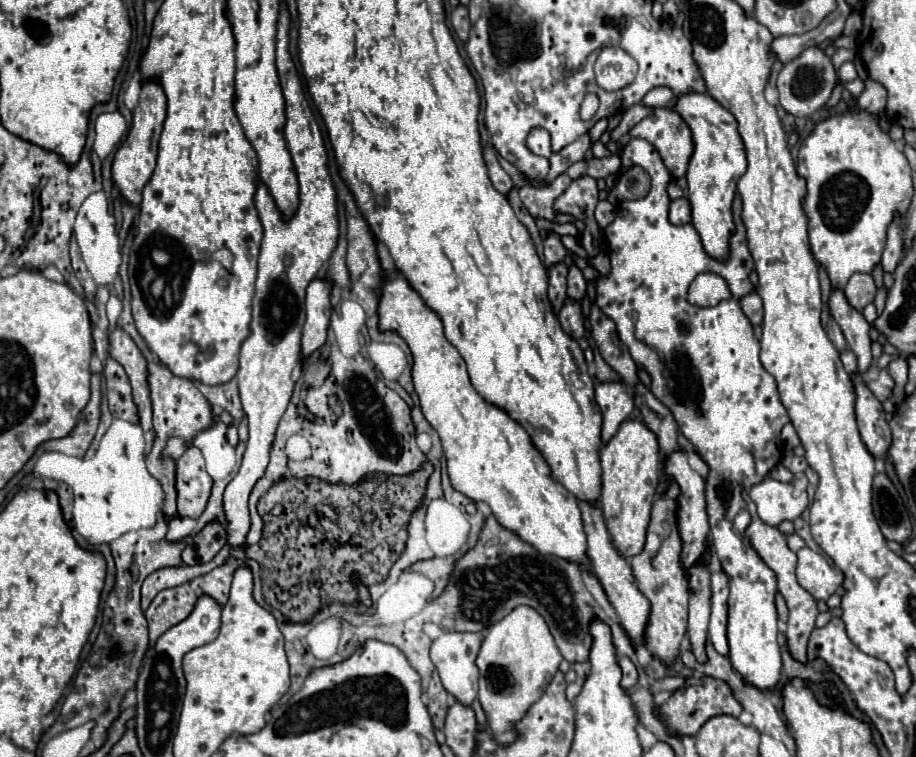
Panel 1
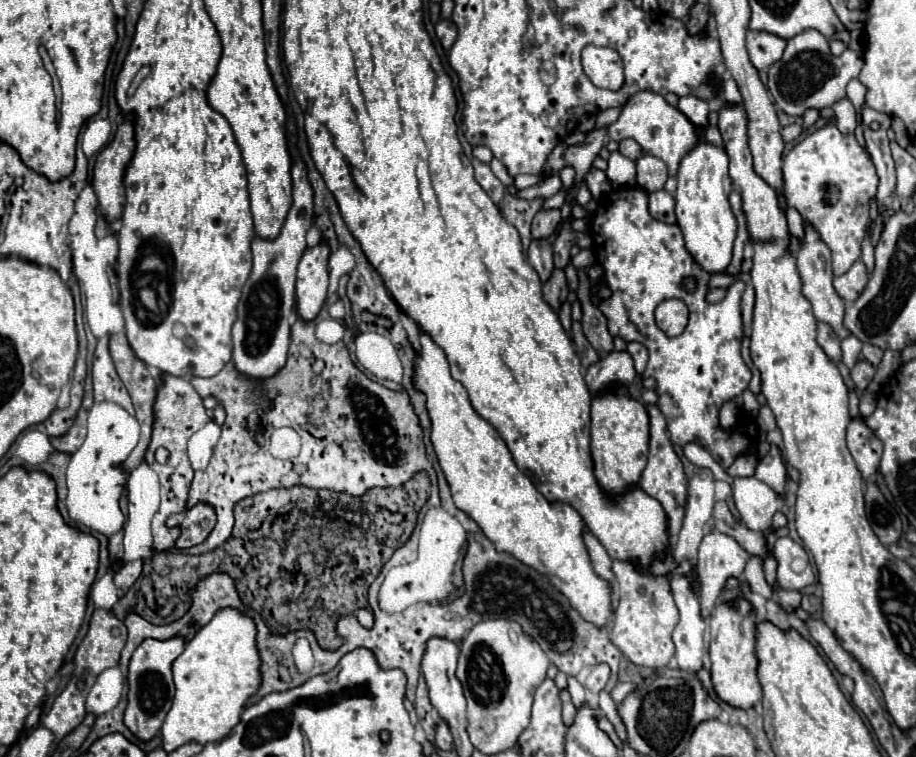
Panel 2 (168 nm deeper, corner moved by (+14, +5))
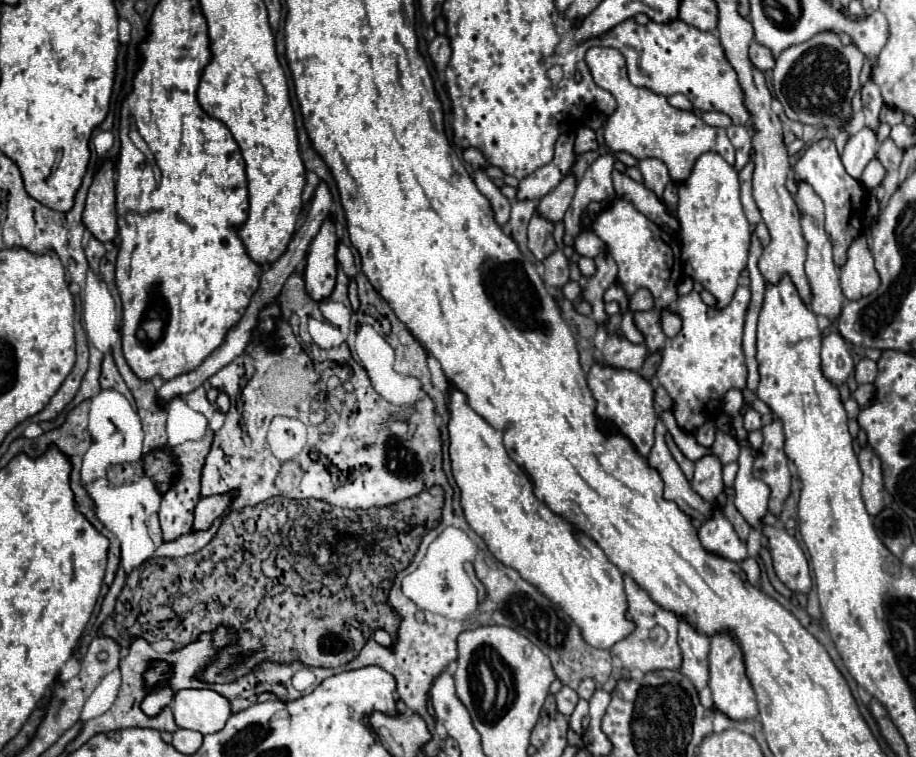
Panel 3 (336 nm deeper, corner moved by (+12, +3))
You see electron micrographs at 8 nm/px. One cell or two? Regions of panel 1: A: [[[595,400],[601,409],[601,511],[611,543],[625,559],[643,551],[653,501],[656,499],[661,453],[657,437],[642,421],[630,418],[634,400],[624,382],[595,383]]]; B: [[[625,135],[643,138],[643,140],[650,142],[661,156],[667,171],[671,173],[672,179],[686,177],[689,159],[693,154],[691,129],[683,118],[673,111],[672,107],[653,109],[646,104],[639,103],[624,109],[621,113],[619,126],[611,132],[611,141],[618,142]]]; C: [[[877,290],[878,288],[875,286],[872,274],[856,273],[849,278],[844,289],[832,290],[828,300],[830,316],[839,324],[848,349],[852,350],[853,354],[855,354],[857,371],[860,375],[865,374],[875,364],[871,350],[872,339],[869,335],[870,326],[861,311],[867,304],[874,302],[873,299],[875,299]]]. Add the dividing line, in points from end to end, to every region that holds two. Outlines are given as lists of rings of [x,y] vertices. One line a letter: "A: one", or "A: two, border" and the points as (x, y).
A: two, border (630, 418), (615, 432), (602, 445)
B: two, border (654, 109), (643, 117), (628, 134)
C: two, border (842, 290), (846, 300), (860, 312)

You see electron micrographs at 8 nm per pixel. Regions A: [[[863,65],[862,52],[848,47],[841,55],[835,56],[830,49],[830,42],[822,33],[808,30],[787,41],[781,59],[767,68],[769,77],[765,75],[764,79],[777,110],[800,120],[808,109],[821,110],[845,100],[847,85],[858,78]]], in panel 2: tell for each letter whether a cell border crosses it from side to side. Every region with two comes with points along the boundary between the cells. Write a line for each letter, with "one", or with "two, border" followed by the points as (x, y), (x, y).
A: one

